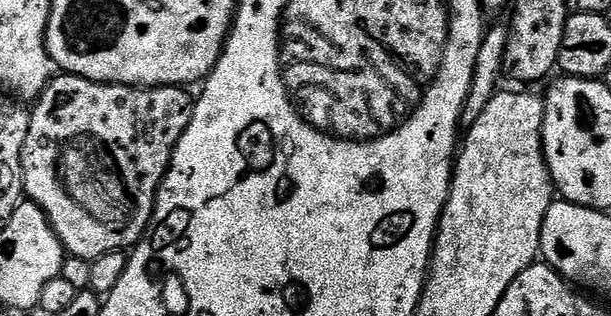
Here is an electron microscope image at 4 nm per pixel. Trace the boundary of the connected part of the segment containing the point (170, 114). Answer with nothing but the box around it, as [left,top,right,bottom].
[20,75,194,261]

